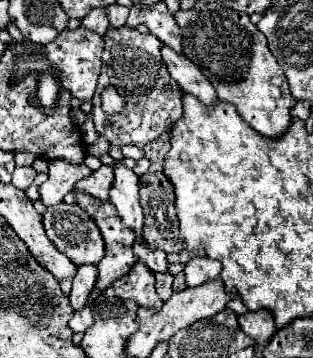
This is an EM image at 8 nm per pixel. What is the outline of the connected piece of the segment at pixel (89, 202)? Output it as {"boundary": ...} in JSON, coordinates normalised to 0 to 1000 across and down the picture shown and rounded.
{"boundary":[[[246,536],[246,570],[310,620],[335,665],[335,715],[310,737],[310,804],[335,810],[374,777],[399,771],[438,732],[438,715],[419,693],[431,676],[431,648],[406,642],[406,631],[380,620],[380,603],[367,598],[367,575],[355,575],[355,564],[316,564],[284,542]]]}

